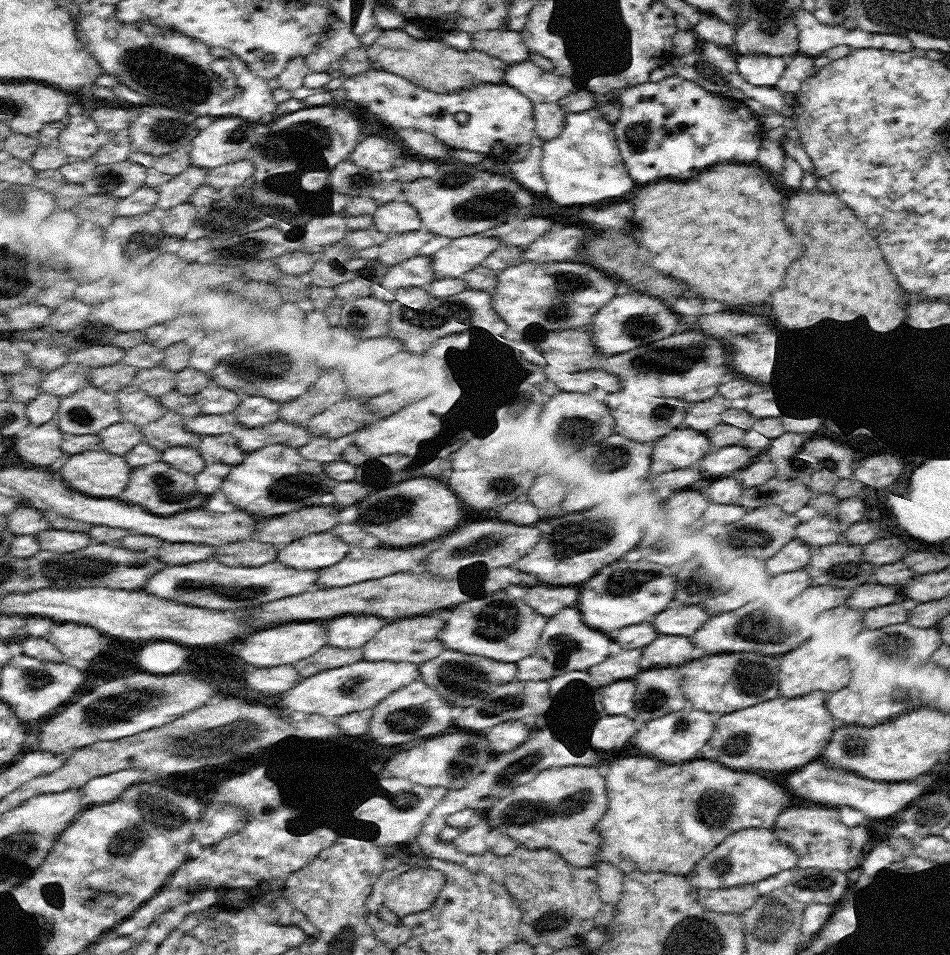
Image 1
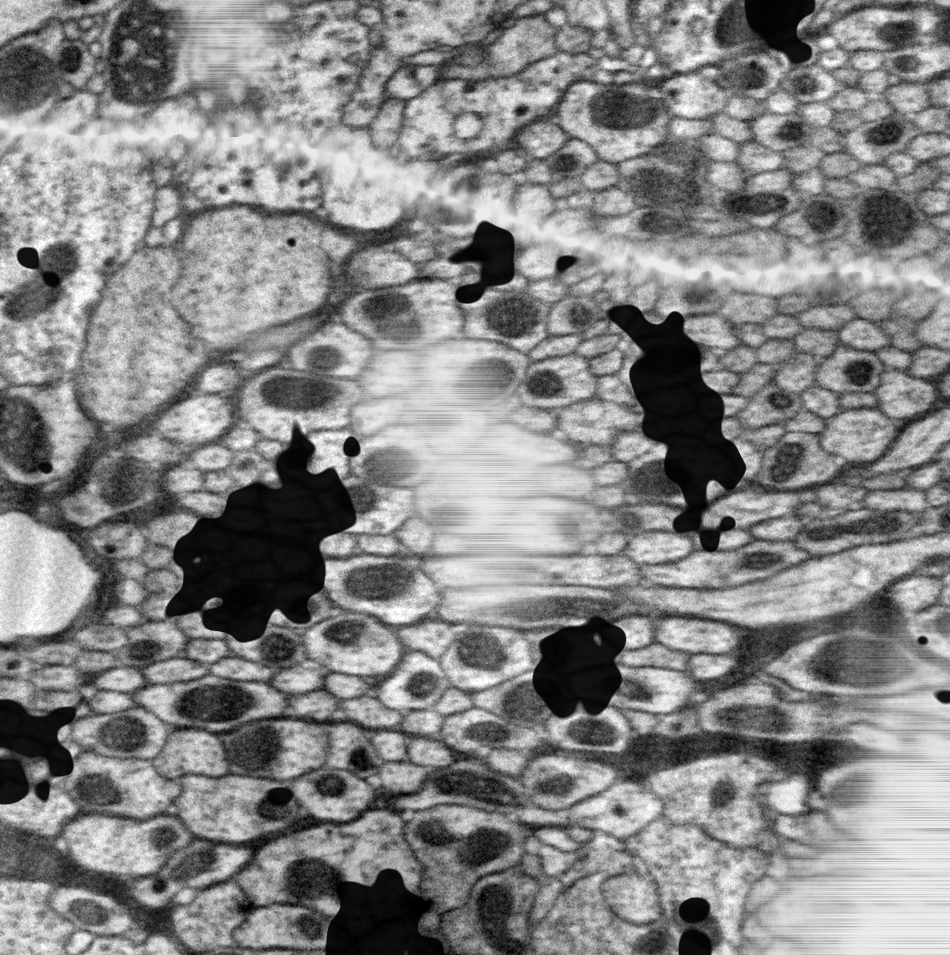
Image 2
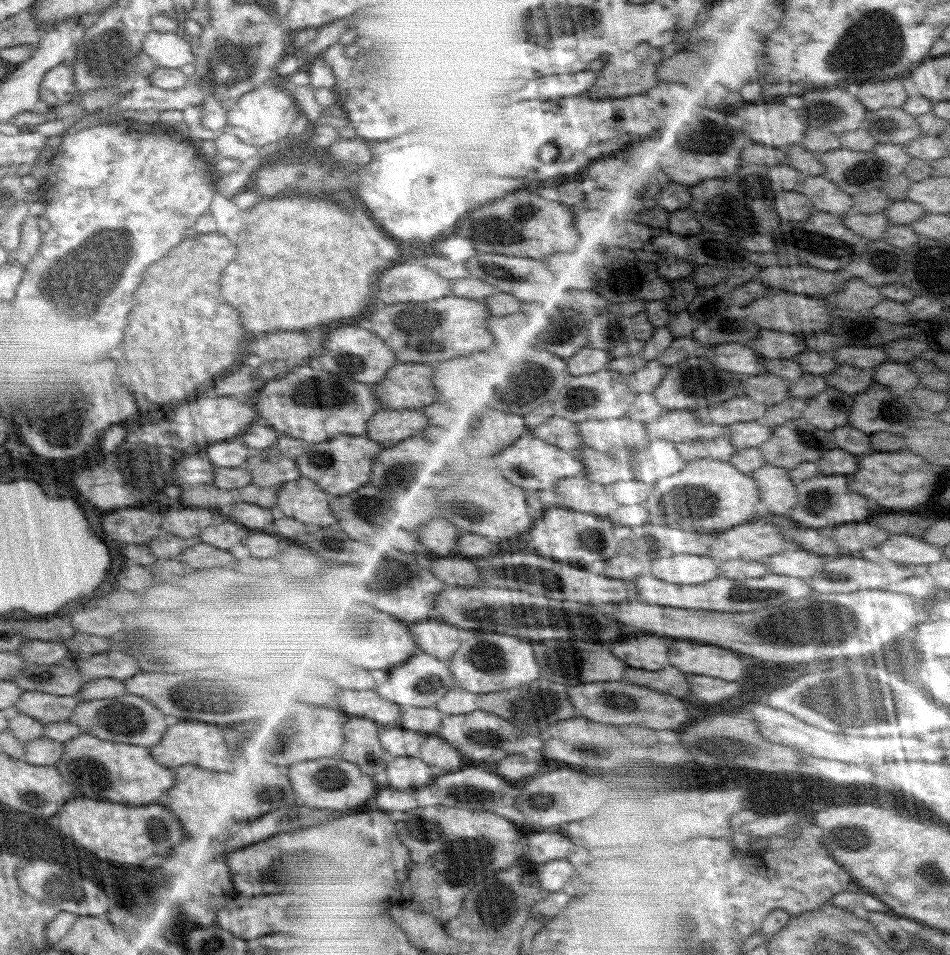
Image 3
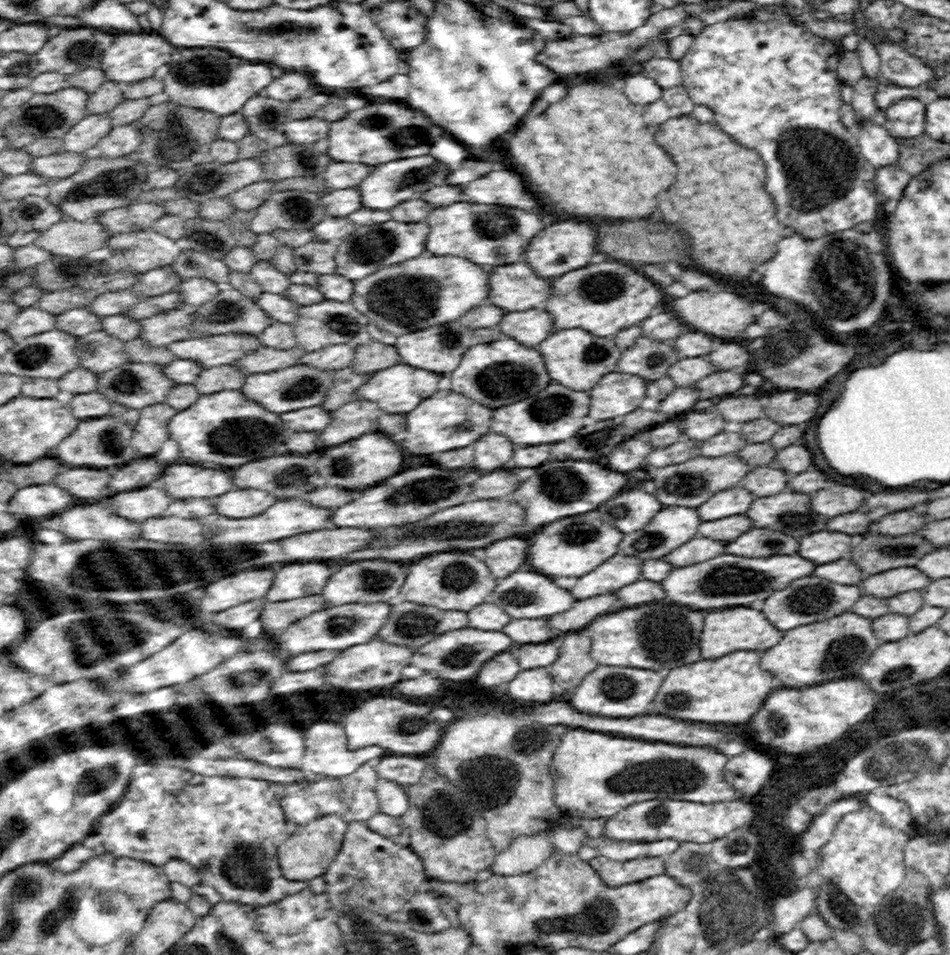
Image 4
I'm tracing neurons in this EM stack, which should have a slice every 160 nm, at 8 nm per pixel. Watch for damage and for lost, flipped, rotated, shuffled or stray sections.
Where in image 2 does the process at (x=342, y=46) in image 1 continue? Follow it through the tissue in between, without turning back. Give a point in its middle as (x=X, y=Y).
(x=585, y=7)

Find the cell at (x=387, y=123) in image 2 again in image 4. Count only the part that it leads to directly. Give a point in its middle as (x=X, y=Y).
(x=404, y=27)

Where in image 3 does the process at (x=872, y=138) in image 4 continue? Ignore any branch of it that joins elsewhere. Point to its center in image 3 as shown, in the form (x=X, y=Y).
(x=2, y=287)

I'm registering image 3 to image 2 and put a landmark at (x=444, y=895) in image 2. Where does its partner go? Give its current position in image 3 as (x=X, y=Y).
(x=448, y=900)

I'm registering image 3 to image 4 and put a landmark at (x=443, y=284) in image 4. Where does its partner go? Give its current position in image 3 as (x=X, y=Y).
(x=452, y=375)

